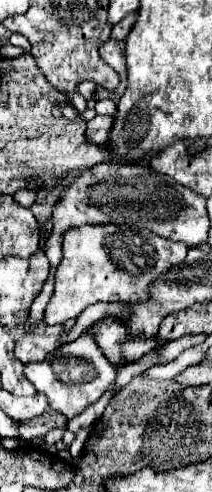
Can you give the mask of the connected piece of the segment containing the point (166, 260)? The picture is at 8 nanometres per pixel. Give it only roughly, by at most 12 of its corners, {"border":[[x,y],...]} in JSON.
{"border":[[116,224],[64,234],[48,324],[146,302],[188,246]]}

